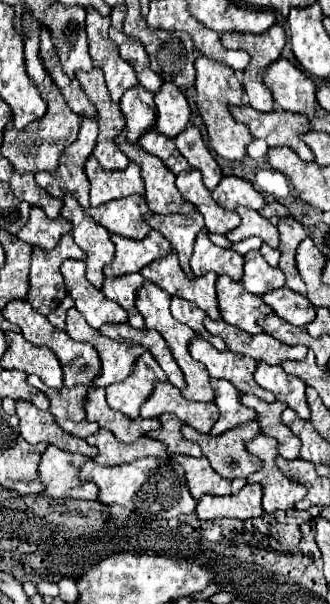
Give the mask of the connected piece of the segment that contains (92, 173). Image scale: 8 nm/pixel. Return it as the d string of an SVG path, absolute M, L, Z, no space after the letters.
M89 156L85 162L85 176L91 184L91 206L99 206L115 198L127 198L131 194L143 194L145 188L135 162L129 162L125 170L103 170L95 156Z

